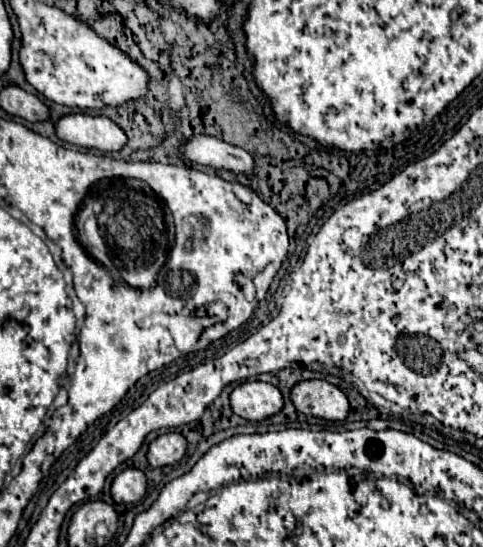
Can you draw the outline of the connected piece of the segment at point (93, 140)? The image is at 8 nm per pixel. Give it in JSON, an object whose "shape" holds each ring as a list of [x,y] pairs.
{"shape":[[[69,114],[57,122],[57,136],[79,148],[95,148],[101,152],[117,152],[125,148],[125,132],[107,116]]]}

